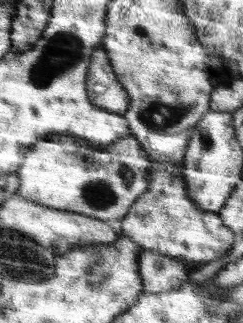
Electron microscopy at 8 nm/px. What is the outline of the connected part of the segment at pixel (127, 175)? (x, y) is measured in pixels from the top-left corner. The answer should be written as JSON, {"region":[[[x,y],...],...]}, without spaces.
{"region":[[[54,132],[37,142],[25,155],[24,163],[17,171],[20,176],[20,188],[16,193],[25,197],[25,200],[32,200],[59,211],[77,212],[99,220],[121,220],[128,215],[133,203],[148,191],[151,183],[148,179],[148,175],[151,174],[150,165],[143,145],[132,134],[107,147],[99,147],[85,139]]]}

